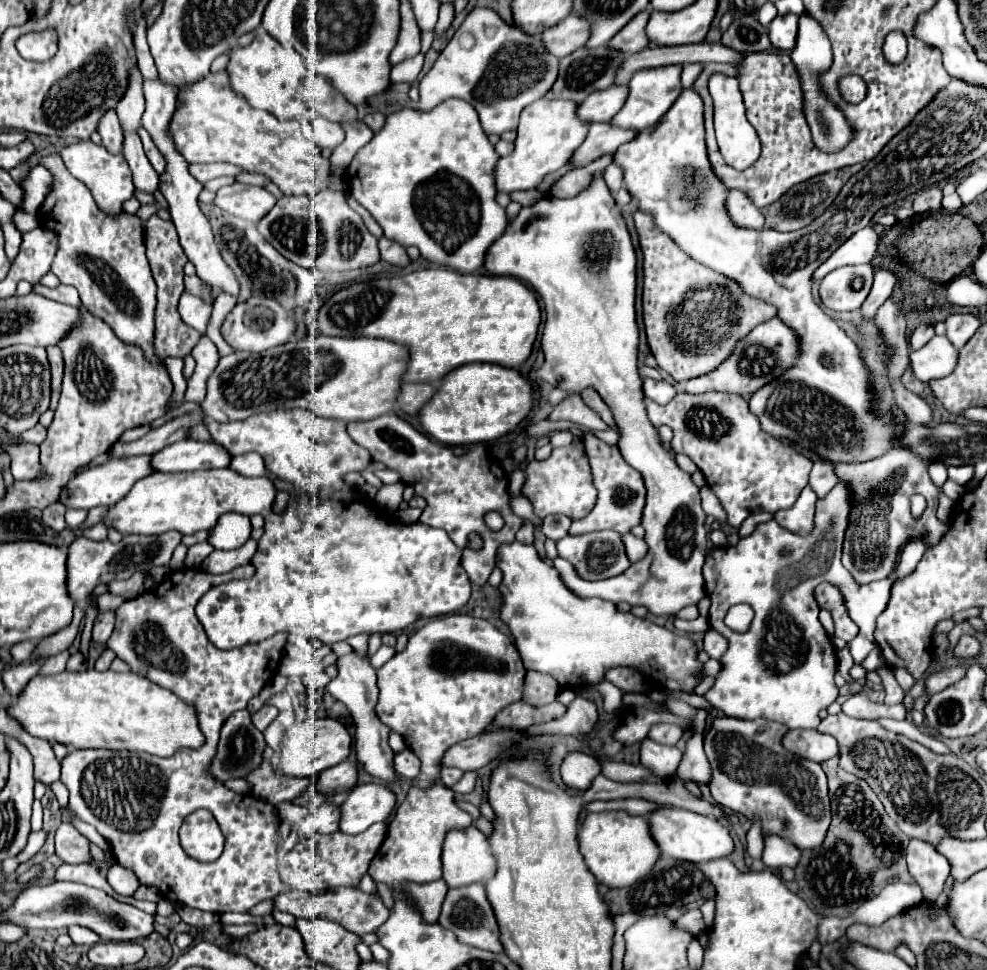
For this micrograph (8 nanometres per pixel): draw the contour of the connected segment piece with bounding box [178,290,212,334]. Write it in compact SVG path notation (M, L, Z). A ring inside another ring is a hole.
M184 290L184 294L182 294L180 302L182 302L182 308L178 306L178 312L180 312L182 320L184 320L188 326L196 328L196 330L202 334L204 328L206 328L206 322L208 322L208 318L210 318L212 308L206 306L206 304L202 304L202 300L198 300L198 296L194 296L194 294L186 292L186 290Z

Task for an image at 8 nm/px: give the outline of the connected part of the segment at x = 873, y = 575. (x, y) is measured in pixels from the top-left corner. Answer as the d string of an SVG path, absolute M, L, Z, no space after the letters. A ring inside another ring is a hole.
M894 448L884 456L868 462L836 464L834 472L852 488L854 508L846 530L842 564L850 570L858 584L870 584L874 580L888 578L894 570L894 564L898 562L900 548L906 542L920 538L926 542L926 546L936 546L946 536L946 532L950 532L950 526L936 518L938 494L942 489L932 484L926 462L922 462L922 458L912 450ZM910 494L922 494L928 500L928 508L918 520L910 514Z

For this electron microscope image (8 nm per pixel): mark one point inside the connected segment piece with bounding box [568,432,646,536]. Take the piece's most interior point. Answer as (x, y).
(621, 492)

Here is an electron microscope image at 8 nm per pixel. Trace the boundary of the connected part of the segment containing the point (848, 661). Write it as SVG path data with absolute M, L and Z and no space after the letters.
M844 648L844 650L840 650L840 652L838 652L838 672L840 672L846 680L850 678L850 674L848 674L850 666L854 666L854 660L852 660L852 656L850 656L848 648Z

